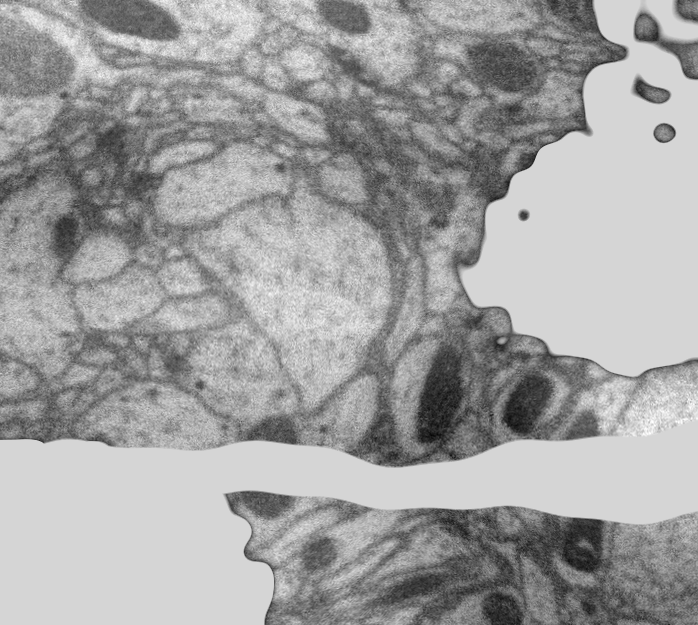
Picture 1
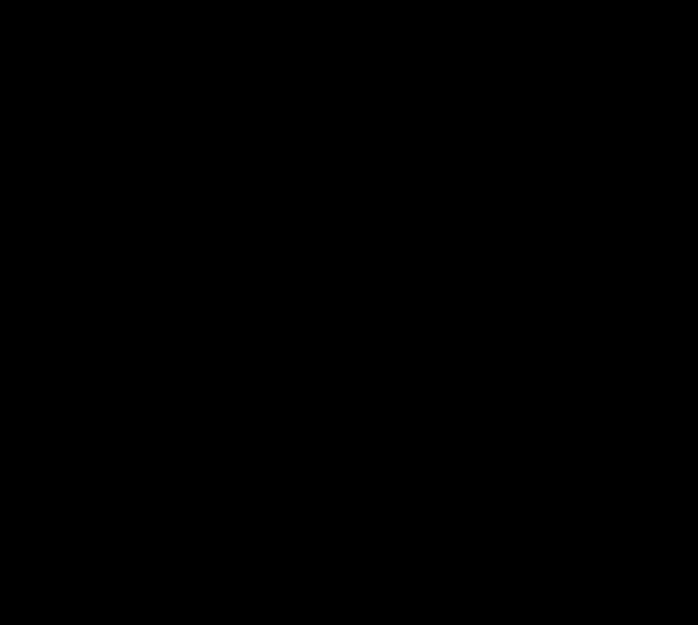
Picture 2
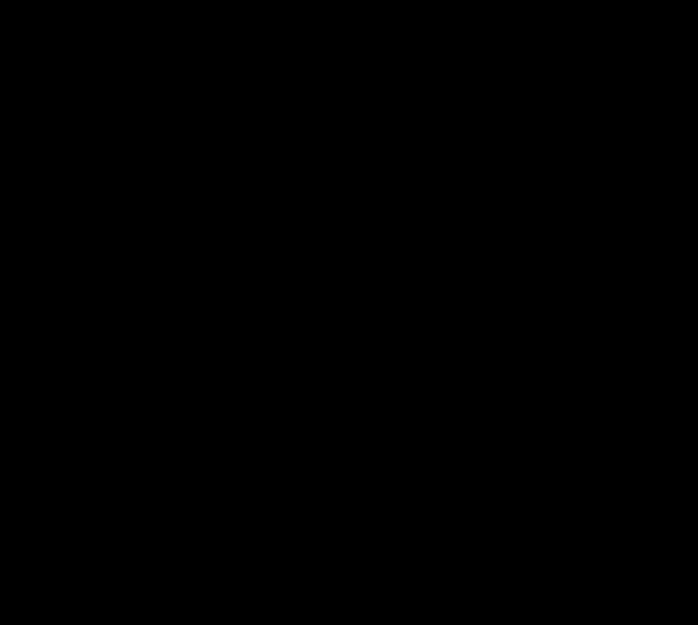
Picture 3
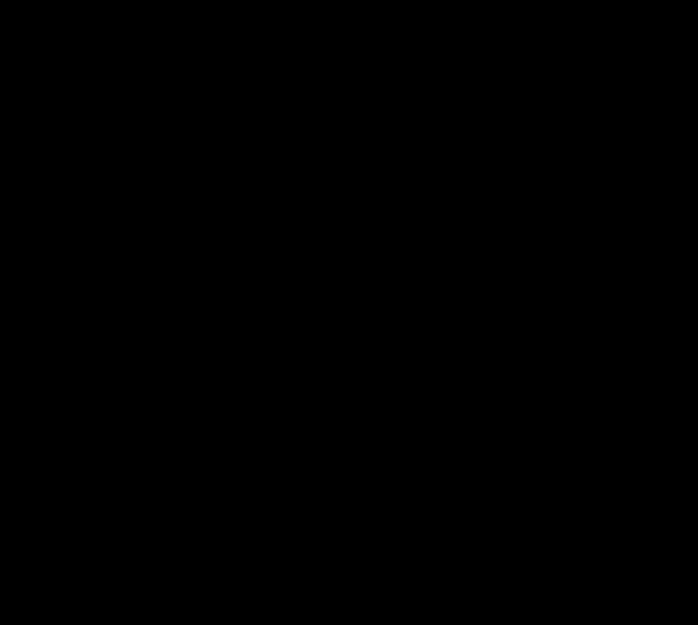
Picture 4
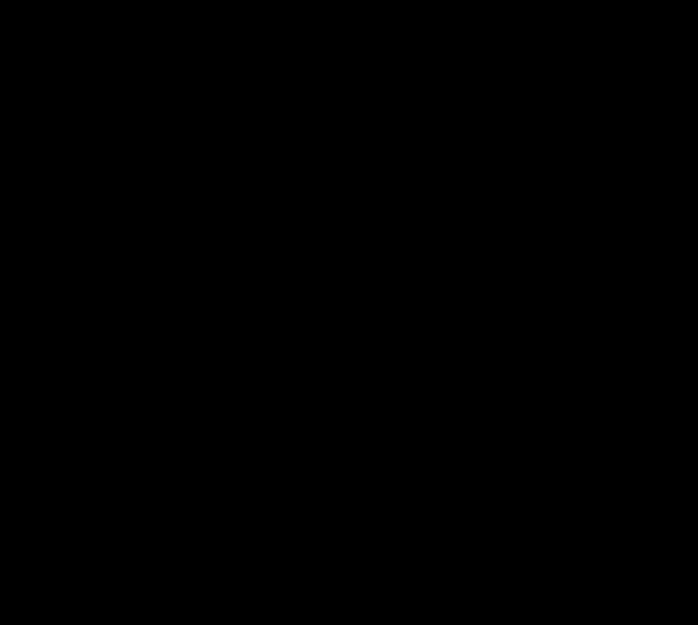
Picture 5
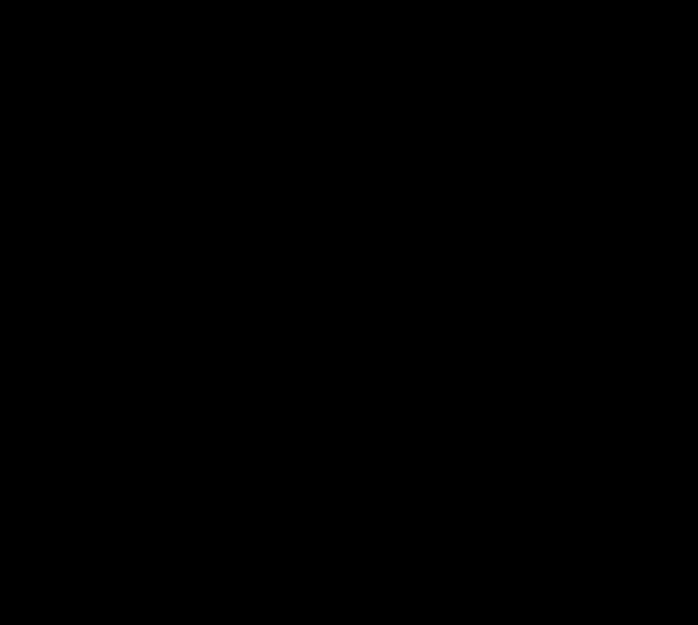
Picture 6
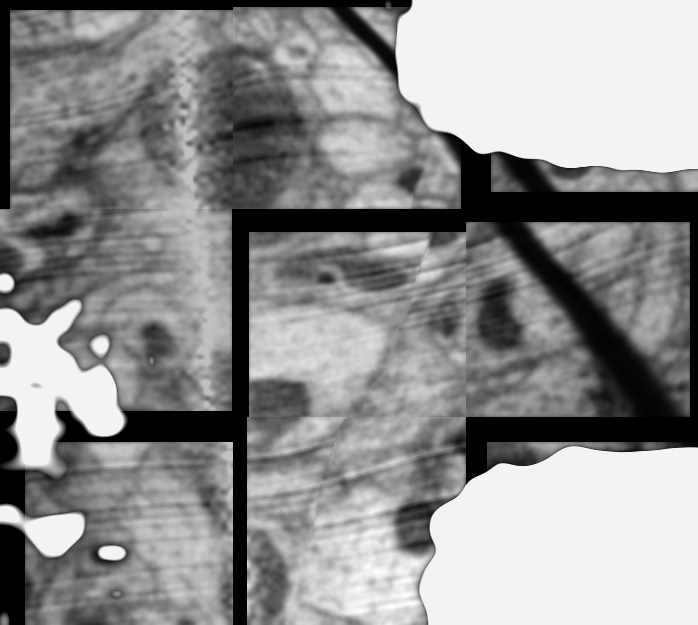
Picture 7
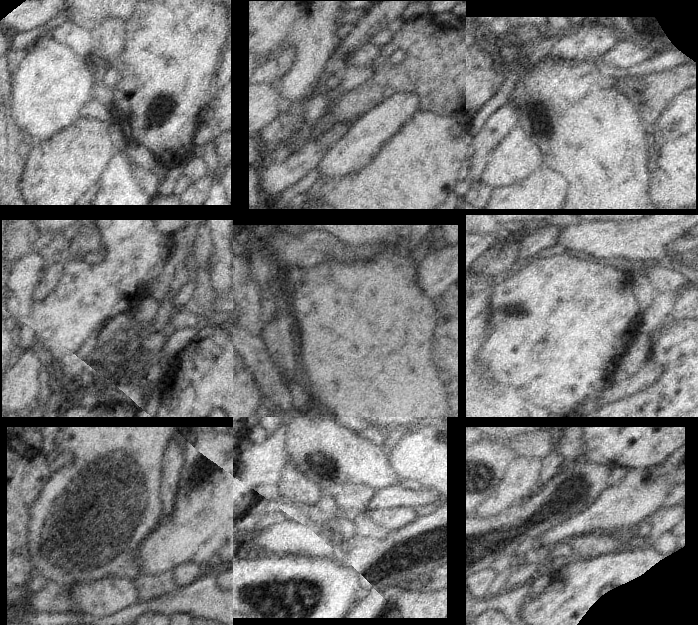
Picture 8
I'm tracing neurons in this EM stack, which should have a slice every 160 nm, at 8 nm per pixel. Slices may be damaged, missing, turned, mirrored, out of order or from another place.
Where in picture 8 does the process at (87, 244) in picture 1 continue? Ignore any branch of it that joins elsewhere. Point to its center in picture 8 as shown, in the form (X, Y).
(515, 160)

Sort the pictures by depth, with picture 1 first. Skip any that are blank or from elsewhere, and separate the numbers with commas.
1, 8, 7

